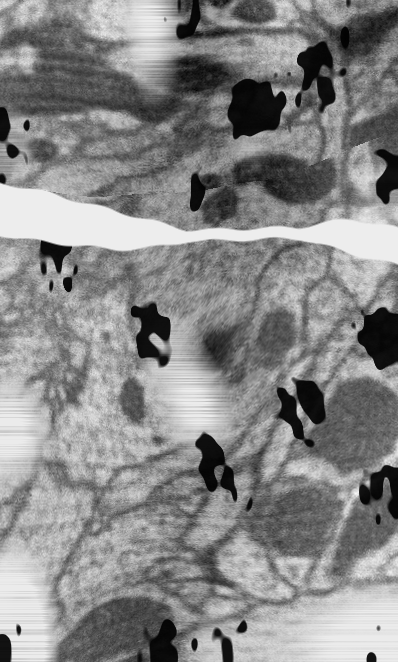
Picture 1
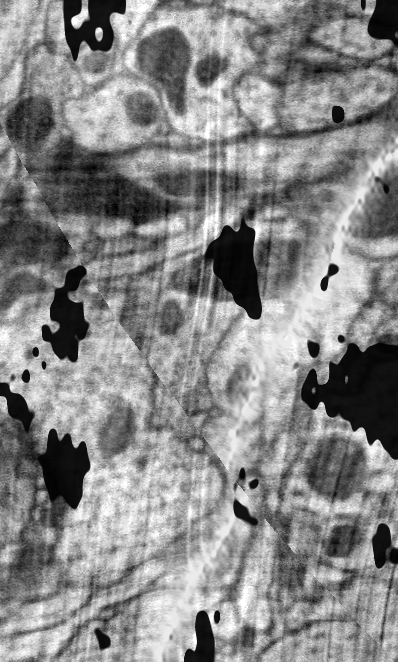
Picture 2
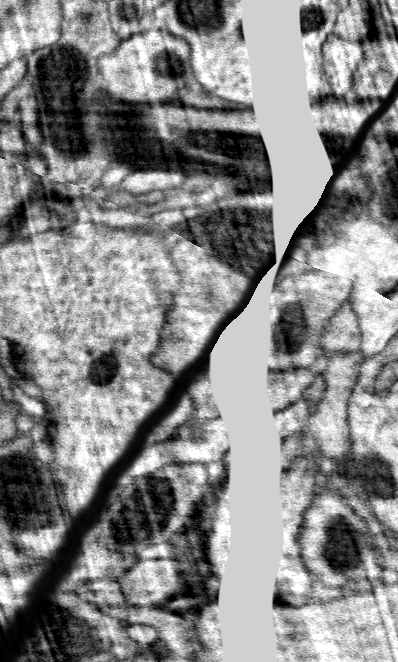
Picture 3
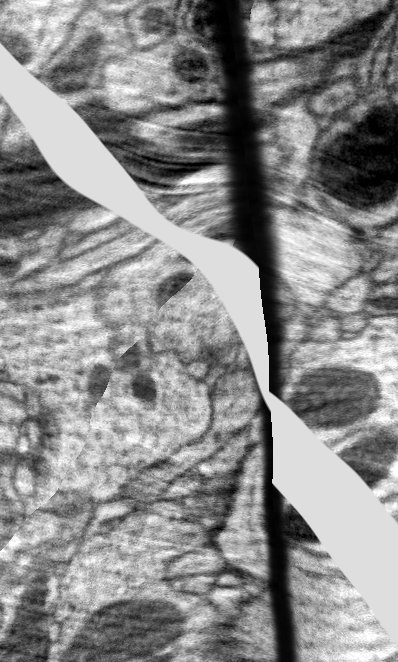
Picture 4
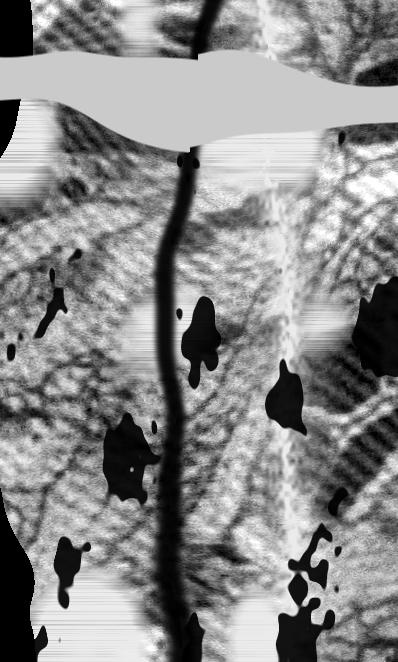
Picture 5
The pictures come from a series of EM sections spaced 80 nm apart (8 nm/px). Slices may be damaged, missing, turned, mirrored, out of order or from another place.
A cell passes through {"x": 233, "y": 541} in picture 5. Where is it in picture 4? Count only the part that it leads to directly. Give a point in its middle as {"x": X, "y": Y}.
{"x": 244, "y": 545}

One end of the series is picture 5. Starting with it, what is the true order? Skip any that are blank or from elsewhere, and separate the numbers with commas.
5, 1, 4, 2, 3

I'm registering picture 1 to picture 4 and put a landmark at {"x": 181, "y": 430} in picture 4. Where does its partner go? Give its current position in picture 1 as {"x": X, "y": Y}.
{"x": 168, "y": 440}

